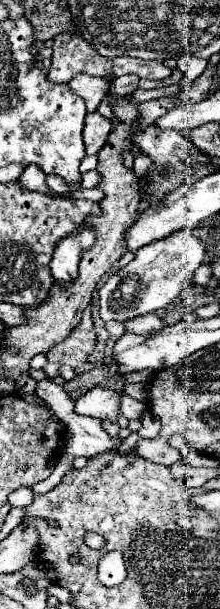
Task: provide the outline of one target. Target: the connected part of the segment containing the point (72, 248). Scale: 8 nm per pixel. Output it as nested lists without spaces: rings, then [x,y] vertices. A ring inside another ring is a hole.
[[[86,228],[80,232],[72,232],[70,238],[60,240],[60,244],[54,250],[54,258],[50,262],[50,270],[56,284],[68,288],[68,284],[76,280],[82,252],[88,250],[88,246],[92,246],[92,242],[96,240],[94,236],[96,234],[92,234],[92,230]]]

